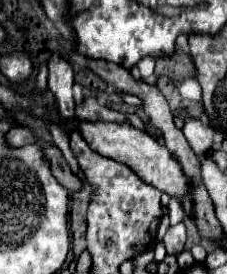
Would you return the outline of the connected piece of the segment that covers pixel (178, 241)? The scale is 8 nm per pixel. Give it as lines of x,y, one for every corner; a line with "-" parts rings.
177,223
173,225
167,235
165,235
165,247
167,247
167,254
177,256
185,247
187,239
187,230
185,223

